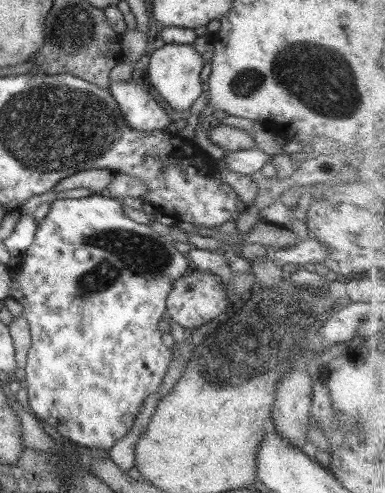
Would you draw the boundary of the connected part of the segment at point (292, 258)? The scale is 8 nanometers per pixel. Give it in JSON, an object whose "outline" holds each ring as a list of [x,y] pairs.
{"outline":[[[308,235],[304,241],[278,249],[275,252],[268,252],[265,258],[272,260],[282,269],[287,264],[301,266],[305,263],[316,263],[327,258],[327,245],[314,236]]]}

